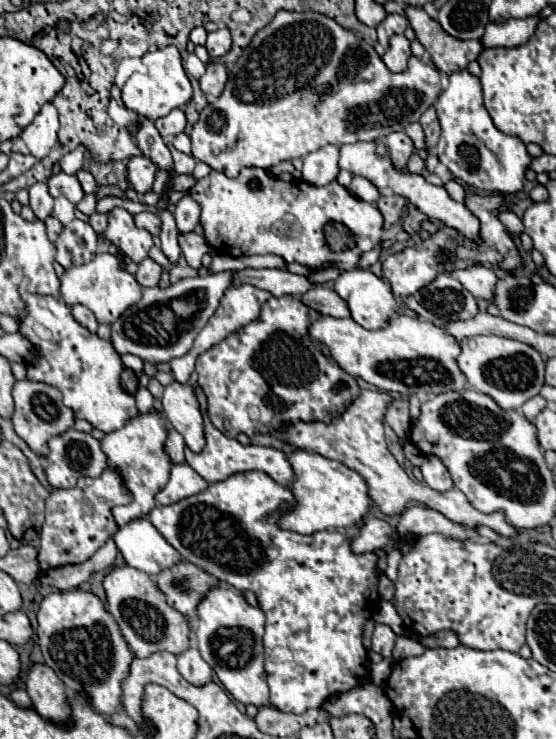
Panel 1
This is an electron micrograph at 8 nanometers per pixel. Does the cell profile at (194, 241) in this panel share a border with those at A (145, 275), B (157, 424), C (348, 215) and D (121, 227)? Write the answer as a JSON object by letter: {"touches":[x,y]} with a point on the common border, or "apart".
{"A":"apart","B":"apart","C":{"touches":[208,244]},"D":"apart"}

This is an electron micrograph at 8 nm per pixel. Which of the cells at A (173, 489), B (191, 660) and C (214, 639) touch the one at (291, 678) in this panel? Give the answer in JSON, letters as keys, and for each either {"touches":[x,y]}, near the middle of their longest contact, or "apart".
{"A":{"touches":[184,498]},"B":"apart","C":{"touches":[264,654]}}

